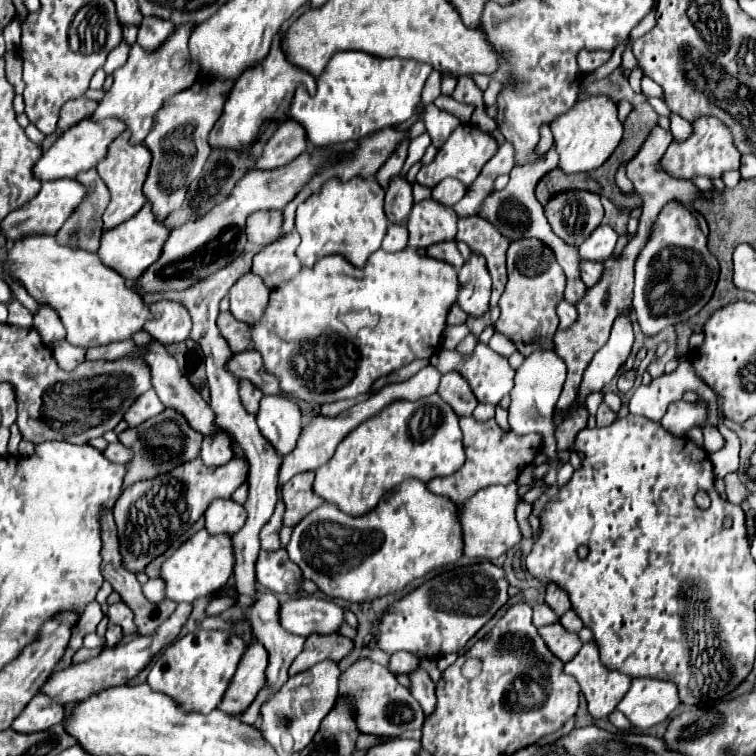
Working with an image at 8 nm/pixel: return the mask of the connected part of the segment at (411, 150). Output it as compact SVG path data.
M424 133L424 135L416 137L416 139L410 143L410 147L408 147L408 157L406 157L406 161L400 175L406 175L410 167L412 167L416 161L420 161L420 159L422 159L422 155L424 155L424 153L426 153L426 149L428 149L428 145L430 145L430 137L428 137L428 133Z

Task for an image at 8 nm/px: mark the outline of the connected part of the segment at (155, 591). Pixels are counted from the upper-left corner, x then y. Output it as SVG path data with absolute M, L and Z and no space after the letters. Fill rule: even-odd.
M150 579L144 587L144 597L148 597L150 601L162 601L164 599L164 581L162 579Z

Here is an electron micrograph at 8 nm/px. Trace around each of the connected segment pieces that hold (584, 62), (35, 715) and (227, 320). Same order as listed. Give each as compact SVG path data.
M580 51L578 53L578 65L582 73L596 71L600 65L604 65L612 57L612 51Z
M34 697L24 711L12 721L10 729L16 733L40 733L64 719L64 709L56 709L46 697Z
M230 311L220 313L216 325L232 353L240 353L240 351L248 349L248 325L242 321L236 321Z

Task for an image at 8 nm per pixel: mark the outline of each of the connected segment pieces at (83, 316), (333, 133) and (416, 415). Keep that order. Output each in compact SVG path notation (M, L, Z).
M26 235L16 239L6 251L4 273L18 281L38 303L58 313L66 329L66 341L72 345L88 349L130 339L152 317L140 295L130 291L124 277L106 267L96 253L58 245L52 235Z
M362 51L336 53L316 79L314 95L308 95L306 87L298 85L286 117L304 127L306 141L312 147L360 141L368 133L408 121L420 103L420 93L430 73L428 63L414 59L380 59Z
M438 395L424 401L394 401L378 415L360 423L338 445L332 459L316 469L314 493L340 511L358 517L372 511L380 497L406 479L428 483L434 477L452 475L464 463L462 433L454 409Z

